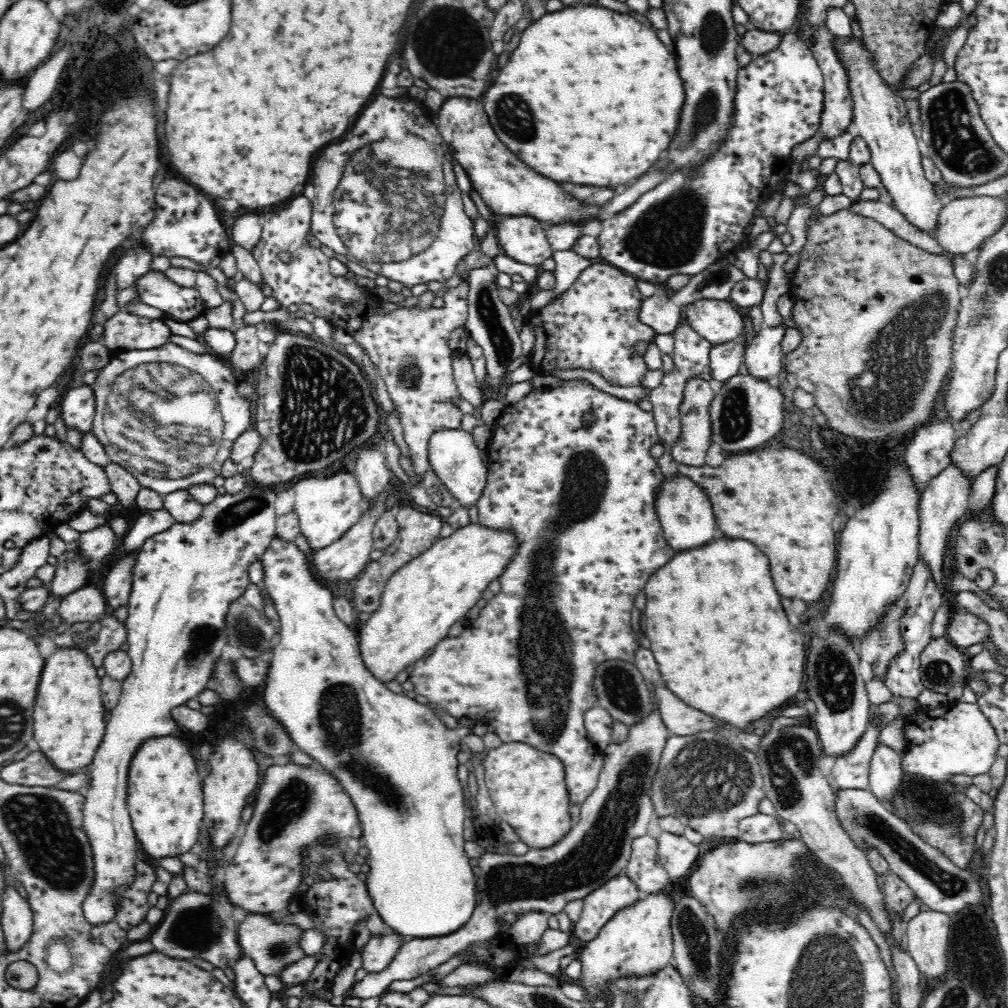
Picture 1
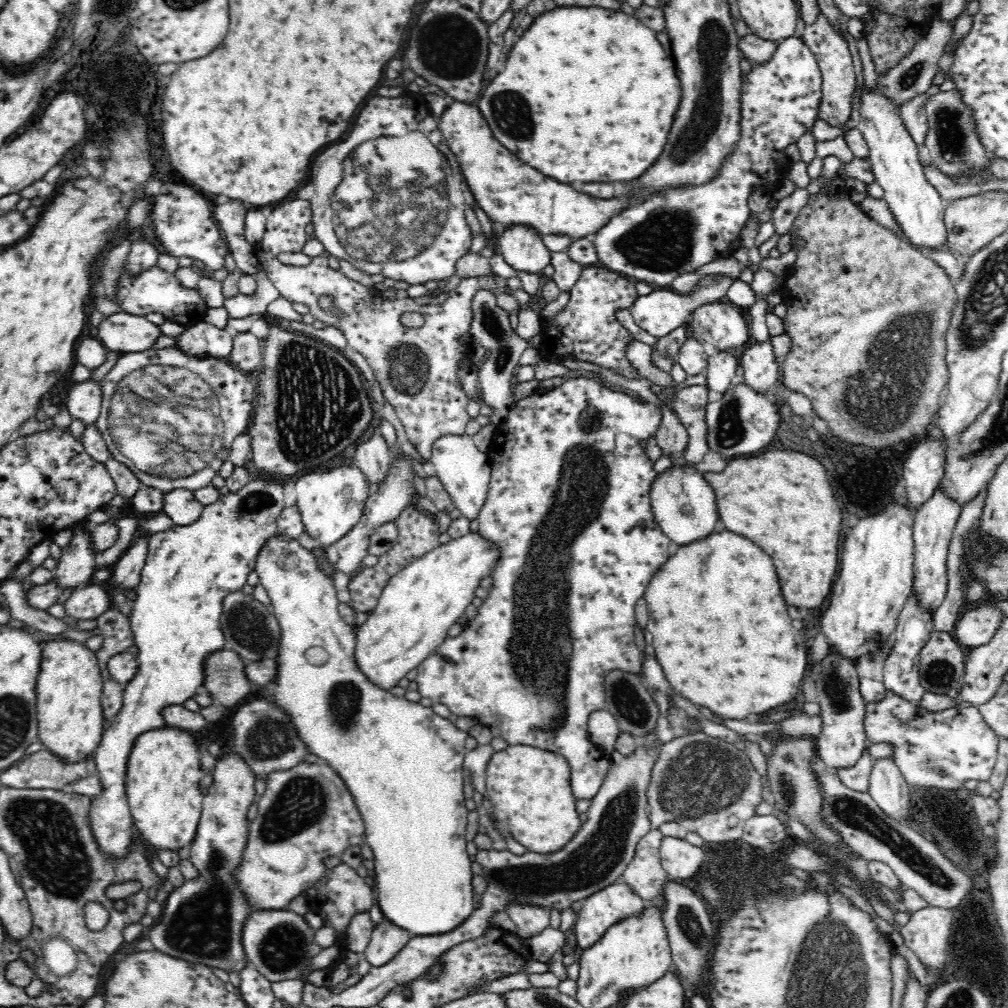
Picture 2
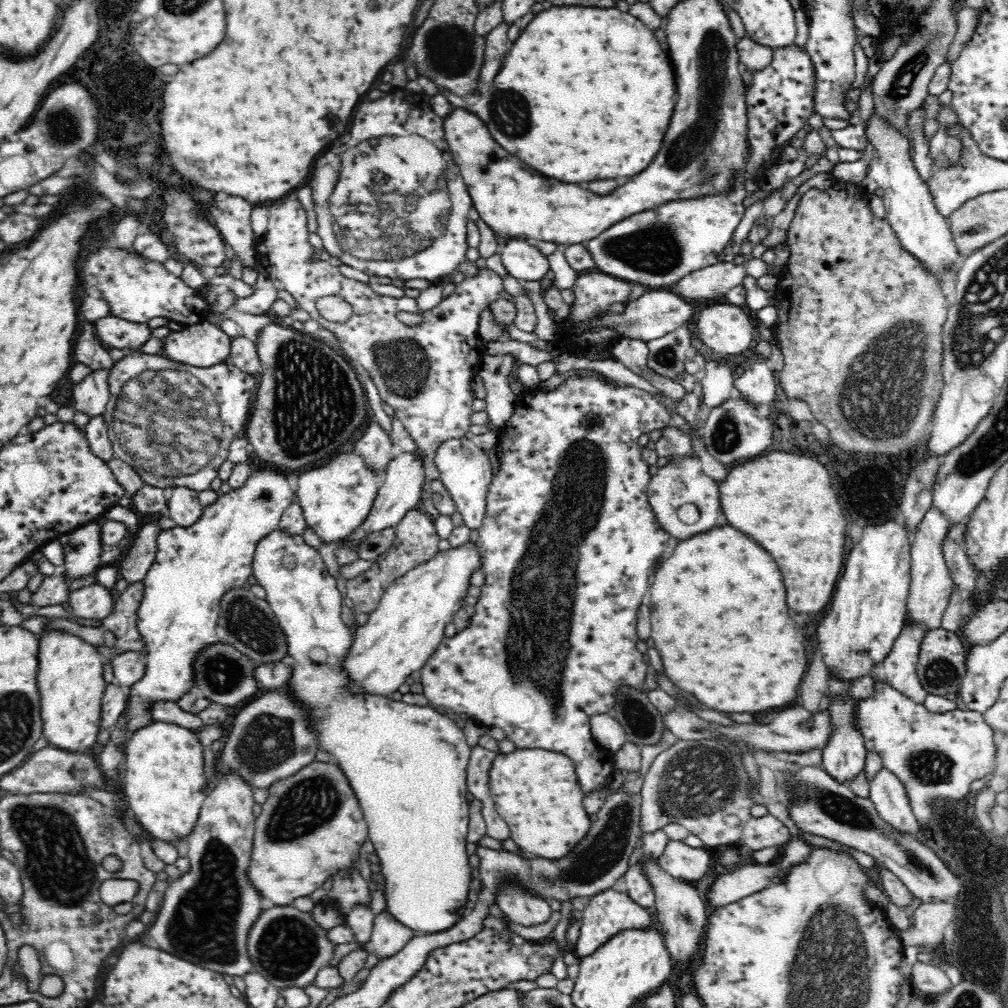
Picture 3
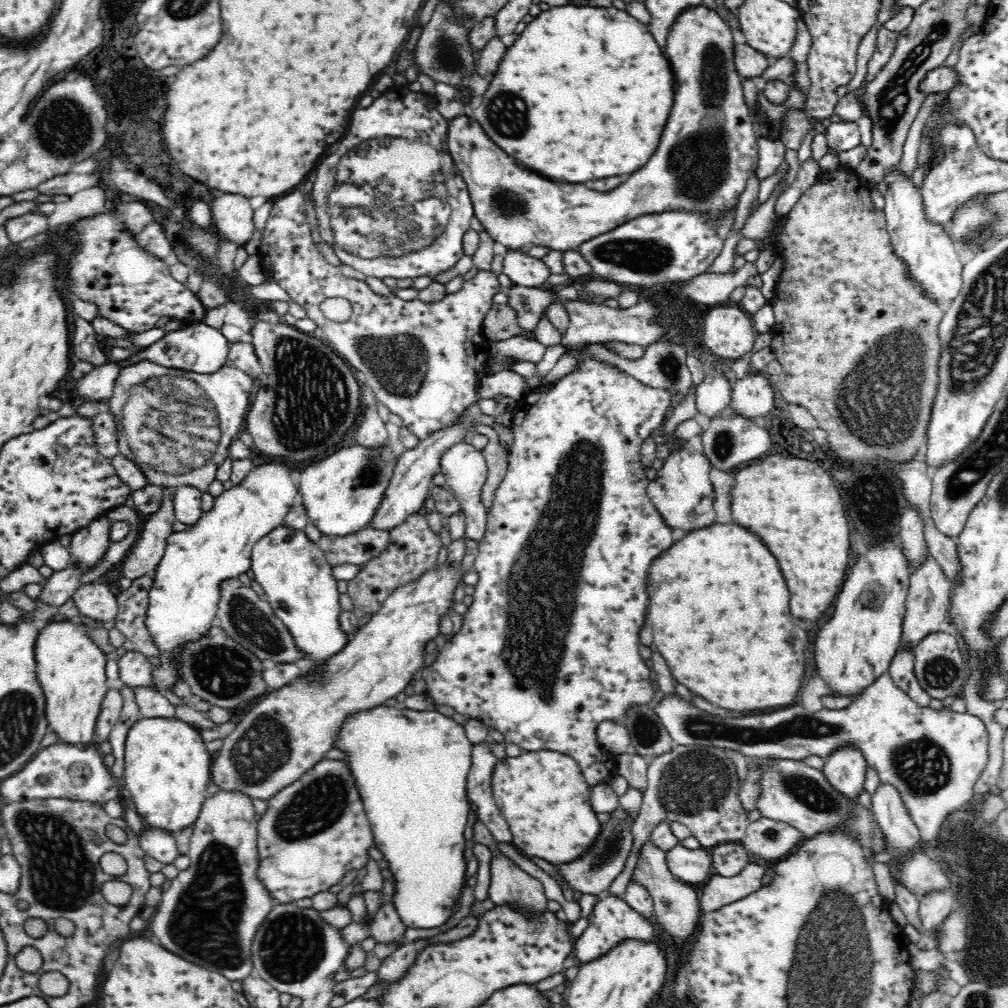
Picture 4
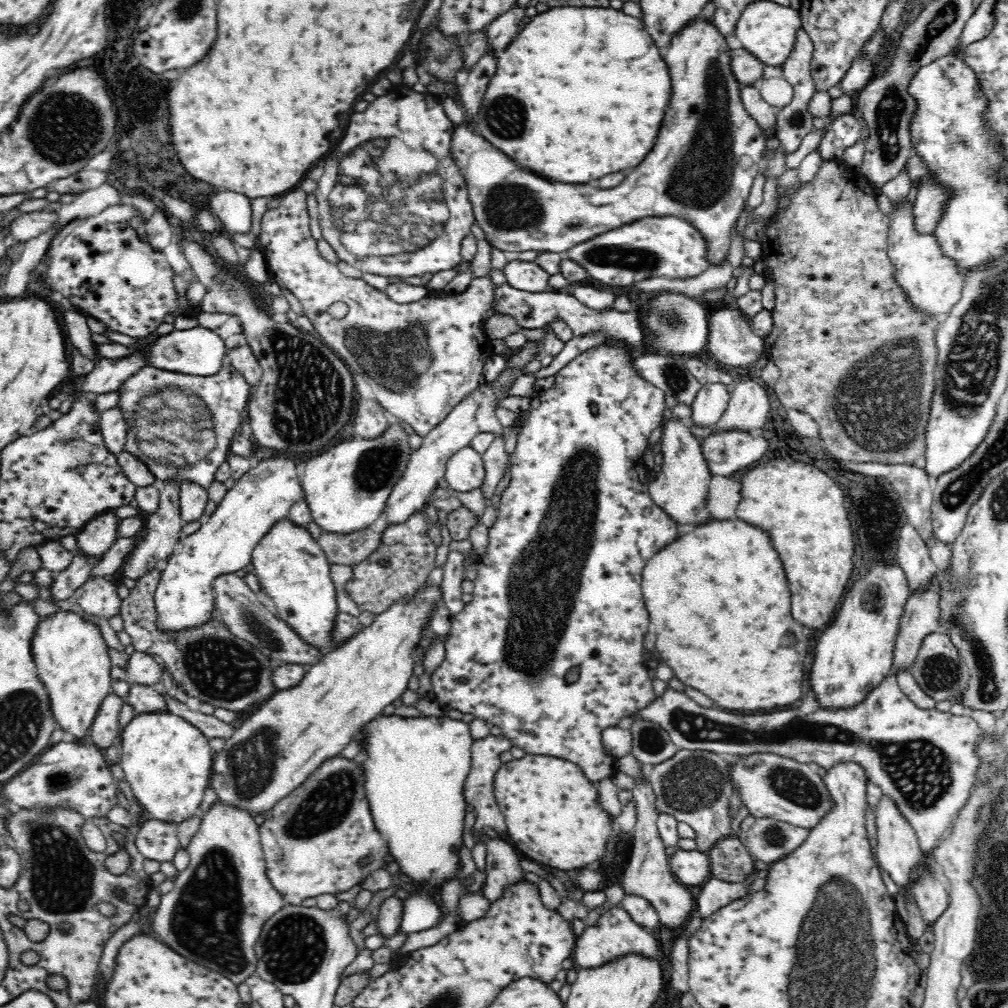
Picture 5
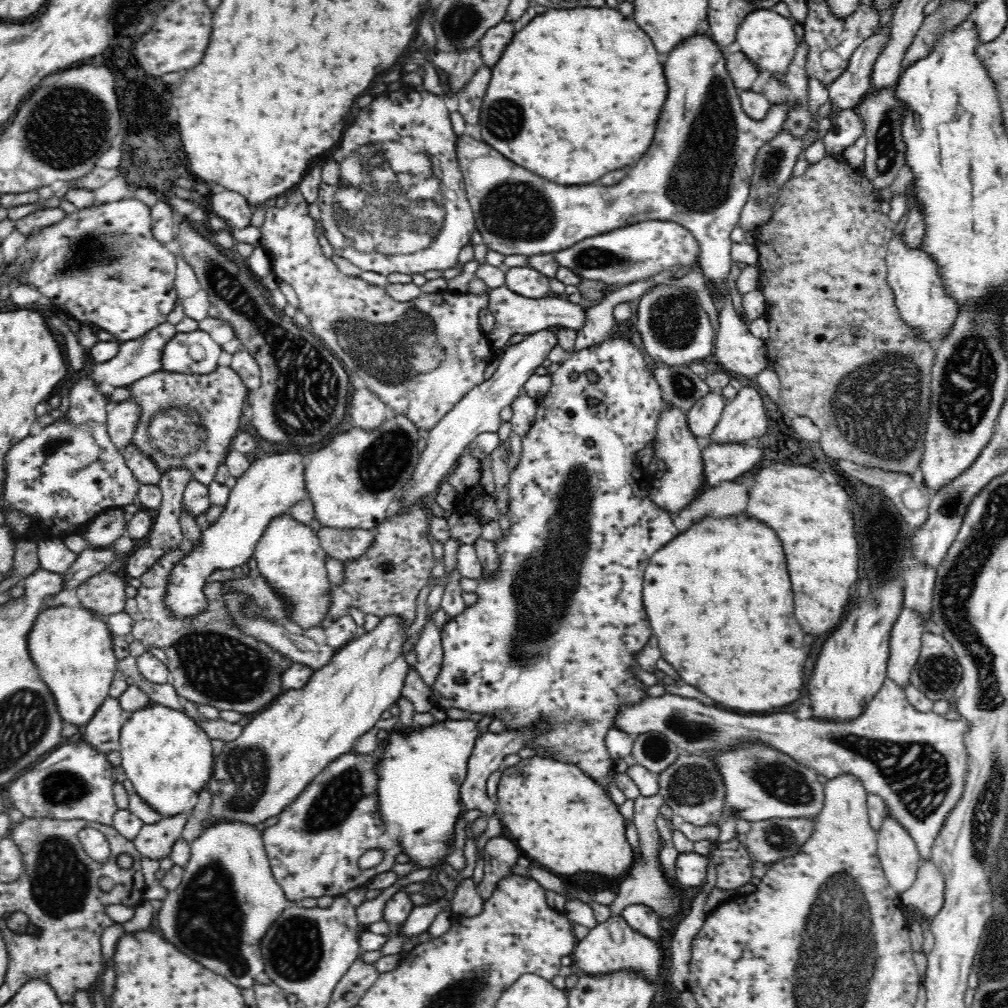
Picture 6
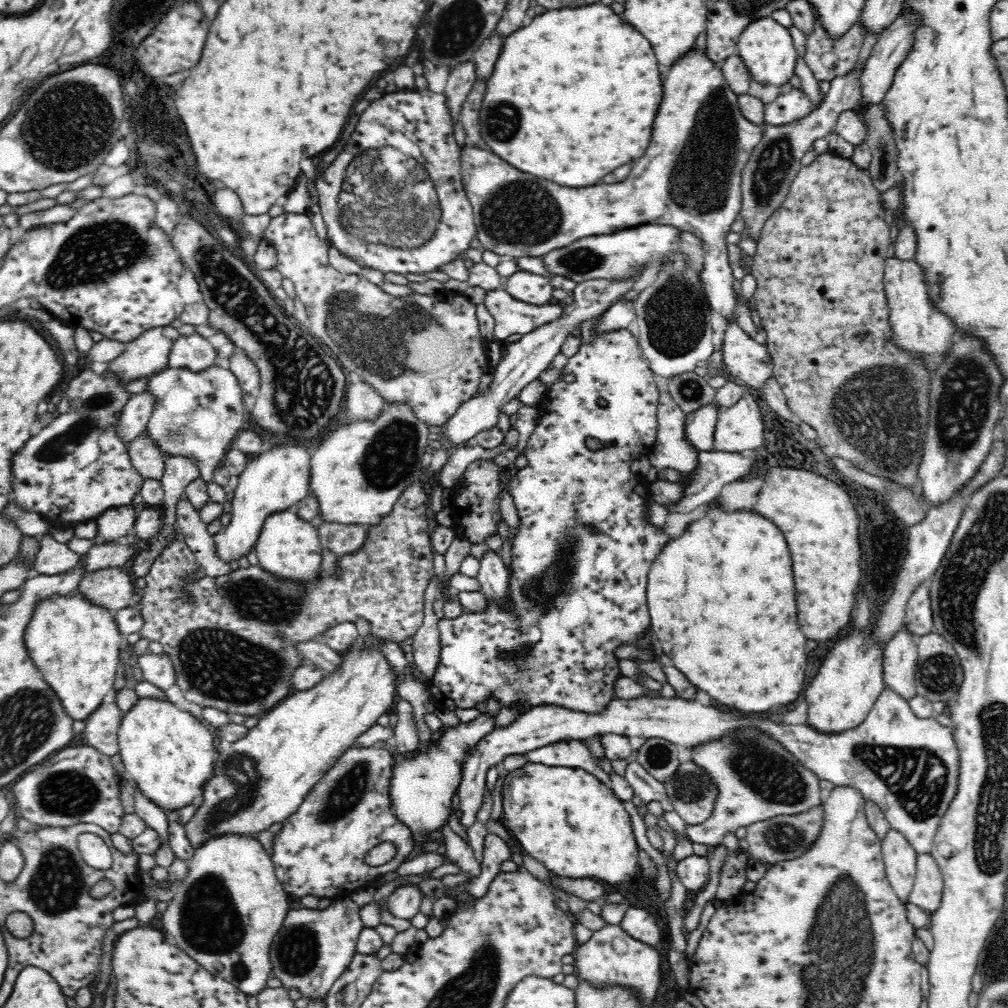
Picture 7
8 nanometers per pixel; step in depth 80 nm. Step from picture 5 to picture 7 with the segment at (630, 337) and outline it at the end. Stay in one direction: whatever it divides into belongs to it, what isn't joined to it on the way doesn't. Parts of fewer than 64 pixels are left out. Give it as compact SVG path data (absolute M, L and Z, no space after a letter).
M504 287L486 291L483 303L495 320L494 341L505 341L512 334L528 334L562 316L564 305L556 301L542 306L518 301Z

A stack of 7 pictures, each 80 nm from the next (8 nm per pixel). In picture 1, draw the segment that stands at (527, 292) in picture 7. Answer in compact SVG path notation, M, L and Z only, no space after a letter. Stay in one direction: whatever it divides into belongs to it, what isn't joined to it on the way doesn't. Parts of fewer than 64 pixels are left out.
M526 215L504 218L504 222L498 225L497 239L505 258L528 266L540 266L553 254L542 223Z

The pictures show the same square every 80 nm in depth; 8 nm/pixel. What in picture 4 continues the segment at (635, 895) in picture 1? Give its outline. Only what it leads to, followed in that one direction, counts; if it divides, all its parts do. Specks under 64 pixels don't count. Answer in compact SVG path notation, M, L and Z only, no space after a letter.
M602 895L600 901L592 908L589 925L581 936L574 941L574 954L578 964L586 964L604 956L615 946L628 940L638 940L644 943L654 941L654 926L640 913L630 908L623 898L615 898L610 895Z

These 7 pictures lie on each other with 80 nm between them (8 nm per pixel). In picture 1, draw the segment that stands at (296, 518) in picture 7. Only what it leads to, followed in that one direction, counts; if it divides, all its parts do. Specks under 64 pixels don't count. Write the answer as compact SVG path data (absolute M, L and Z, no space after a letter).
M275 538L268 545L268 548L261 554L260 562L263 569L263 582L265 592L274 604L280 621L280 641L279 644L271 650L269 656L269 671L265 680L266 688L264 690L264 700L262 701L267 709L284 725L288 734L297 745L299 750L306 752L314 758L318 764L323 766L328 772L331 772L344 790L350 794L356 810L358 810L358 820L362 829L362 845L369 850L368 864L370 873L366 885L368 893L377 913L382 916L384 923L388 928L409 937L431 938L443 935L452 935L460 928L464 927L466 922L470 921L471 914L478 902L477 899L477 877L474 876L470 858L465 851L465 829L464 821L468 815L462 785L458 779L458 755L461 749L462 739L470 733L468 727L449 728L434 710L426 705L422 705L416 699L410 699L406 695L398 695L384 683L381 683L368 669L363 662L356 630L351 630L349 625L342 622L334 610L334 589L333 586L323 582L312 569L311 560L306 557L306 551L294 543L294 541Z

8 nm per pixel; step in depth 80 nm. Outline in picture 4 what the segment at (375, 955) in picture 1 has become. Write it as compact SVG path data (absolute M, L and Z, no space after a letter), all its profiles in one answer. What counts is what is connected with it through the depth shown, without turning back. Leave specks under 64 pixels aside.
M394 900L386 901L370 920L370 929L376 942L398 942L404 936L406 926L402 923L400 915L394 907Z

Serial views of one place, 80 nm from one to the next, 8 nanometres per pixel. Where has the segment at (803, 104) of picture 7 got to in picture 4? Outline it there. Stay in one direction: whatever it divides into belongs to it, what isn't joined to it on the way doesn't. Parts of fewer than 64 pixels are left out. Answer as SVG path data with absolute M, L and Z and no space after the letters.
M703 5L686 9L668 34L664 54L670 60L674 72L674 106L670 110L666 128L660 138L656 154L636 170L624 184L610 192L596 192L584 184L564 184L540 178L524 170L524 166L488 138L475 118L458 116L448 125L448 150L459 168L473 203L475 217L494 242L508 251L520 251L526 246L541 246L548 250L575 250L584 241L596 238L634 218L663 213L684 211L717 221L725 212L734 211L740 194L744 192L752 175L755 175L759 159L759 146L755 121L746 105L742 78L734 66L734 37L728 24L716 11Z

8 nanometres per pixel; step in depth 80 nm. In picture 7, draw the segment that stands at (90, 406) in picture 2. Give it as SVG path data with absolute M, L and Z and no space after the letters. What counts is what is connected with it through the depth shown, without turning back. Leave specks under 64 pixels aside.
M171 325L146 330L127 343L126 350L109 364L109 370L127 382L152 375L169 364L170 351L180 337Z

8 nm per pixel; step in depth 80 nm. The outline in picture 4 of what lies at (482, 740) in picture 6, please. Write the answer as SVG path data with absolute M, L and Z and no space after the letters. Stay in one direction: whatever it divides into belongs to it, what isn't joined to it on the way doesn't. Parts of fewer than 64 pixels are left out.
M488 737L471 746L471 767L467 776L466 794L469 802L476 805L476 820L489 828L496 841L512 843L513 834L507 820L501 815L491 787L492 773L499 761L492 752L492 743L496 742Z

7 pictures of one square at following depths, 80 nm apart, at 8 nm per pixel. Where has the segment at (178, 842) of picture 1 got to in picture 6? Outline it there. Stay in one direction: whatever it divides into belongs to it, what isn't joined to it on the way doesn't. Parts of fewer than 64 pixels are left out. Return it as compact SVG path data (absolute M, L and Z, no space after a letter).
M150 702L144 708L131 712L124 722L119 734L119 752L122 757L121 766L127 779L134 785L136 792L156 812L164 817L174 816L184 810L192 810L198 802L198 794L206 789L208 780L212 778L214 768L214 750L212 739L208 733L183 710L170 708L157 702Z

